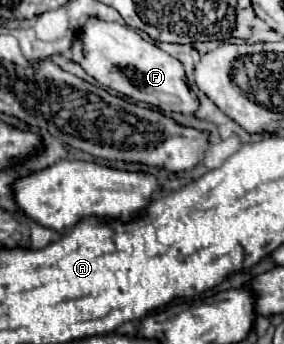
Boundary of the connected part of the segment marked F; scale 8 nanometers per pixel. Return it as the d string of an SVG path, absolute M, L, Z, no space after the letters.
M89 17L87 25L77 33L81 43L81 53L73 51L71 61L85 67L87 75L99 81L103 87L117 91L119 95L133 99L137 103L147 103L163 113L187 113L193 115L199 107L197 95L187 85L183 65L165 53L153 41L145 41L139 33L119 23L99 21Z

